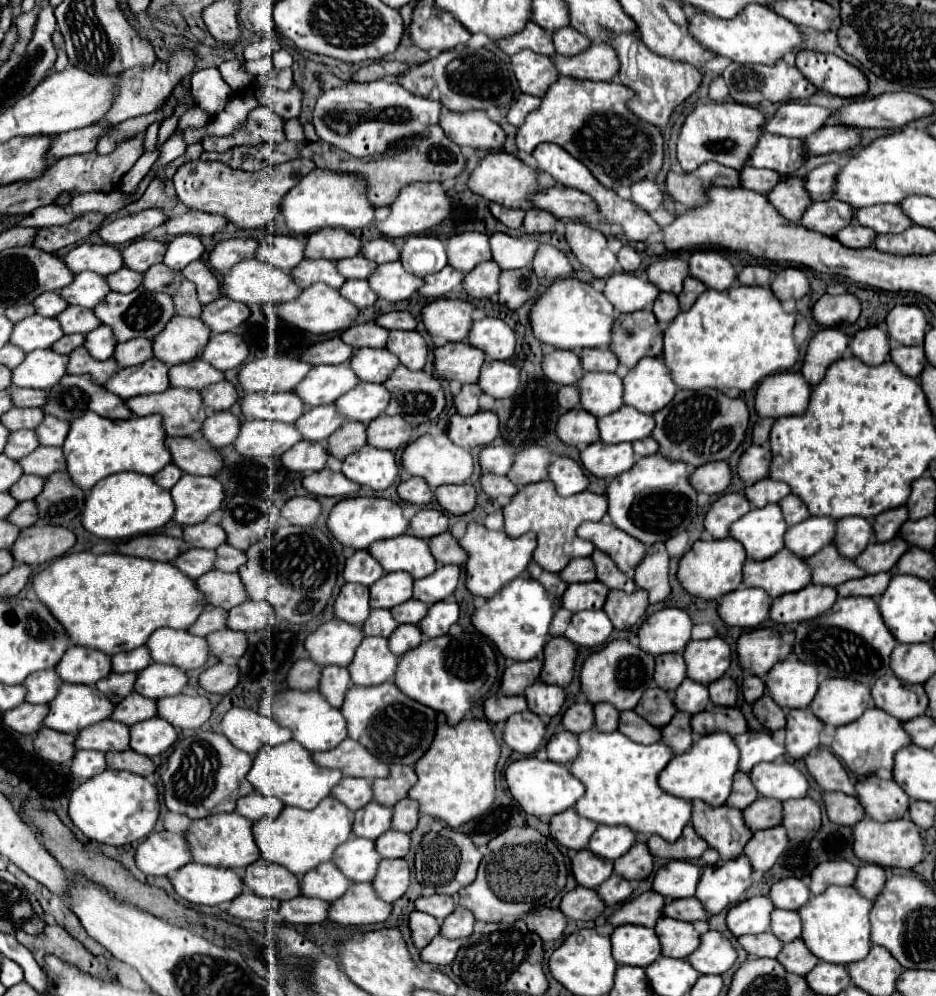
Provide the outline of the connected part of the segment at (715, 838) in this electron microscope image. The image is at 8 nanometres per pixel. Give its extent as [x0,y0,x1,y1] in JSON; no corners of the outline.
[693,800,753,860]

